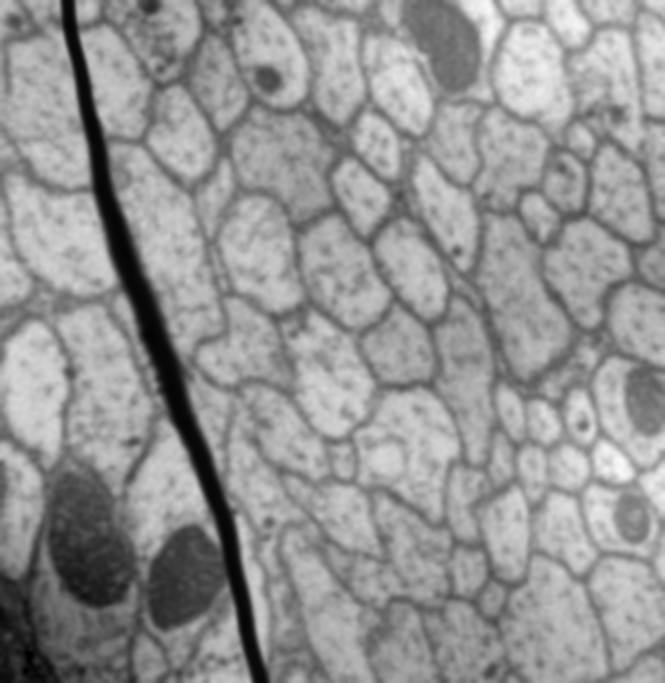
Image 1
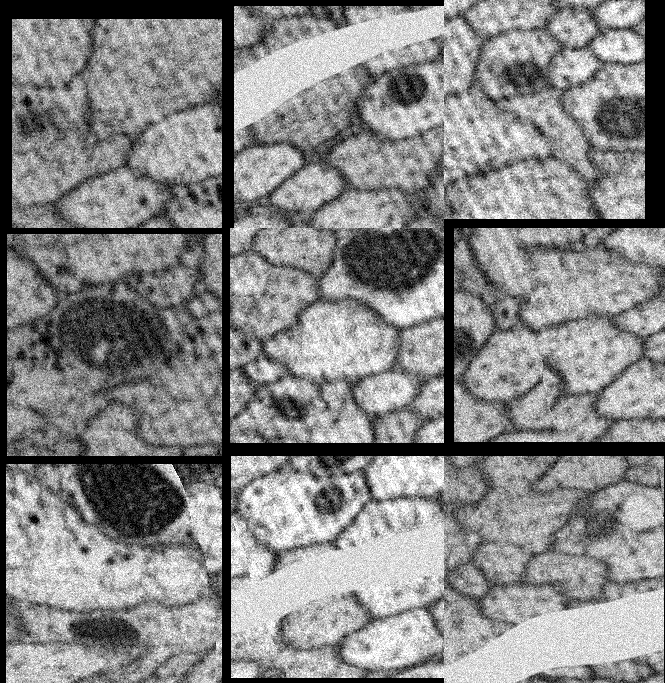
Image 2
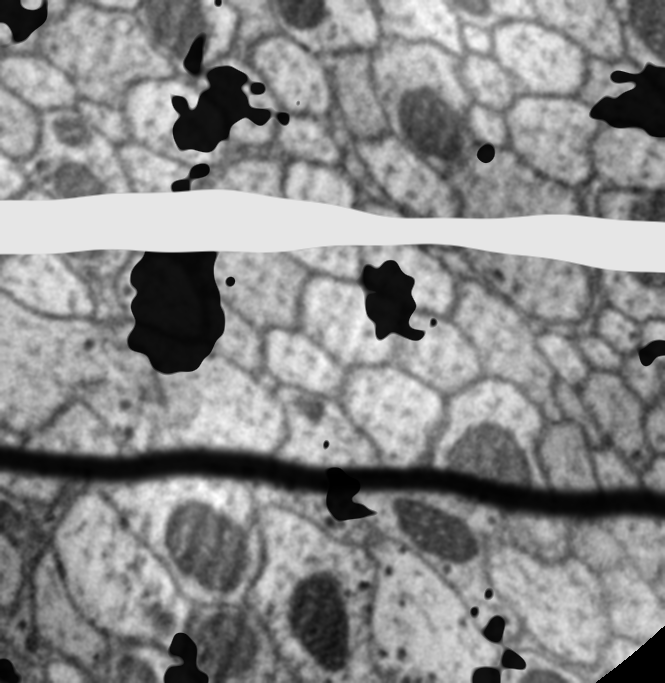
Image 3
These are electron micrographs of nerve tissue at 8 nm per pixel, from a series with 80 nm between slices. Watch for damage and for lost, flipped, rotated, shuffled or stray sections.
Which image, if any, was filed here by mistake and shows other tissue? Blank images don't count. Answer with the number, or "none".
none

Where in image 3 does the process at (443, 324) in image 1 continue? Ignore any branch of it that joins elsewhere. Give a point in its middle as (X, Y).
(500, 333)

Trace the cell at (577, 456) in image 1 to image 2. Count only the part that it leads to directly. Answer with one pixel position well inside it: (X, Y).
(572, 27)

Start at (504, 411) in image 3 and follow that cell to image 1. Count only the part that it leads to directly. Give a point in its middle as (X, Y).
(407, 450)

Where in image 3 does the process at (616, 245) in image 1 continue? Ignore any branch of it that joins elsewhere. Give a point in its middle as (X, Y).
(552, 135)

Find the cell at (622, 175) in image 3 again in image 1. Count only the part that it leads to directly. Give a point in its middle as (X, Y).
(645, 326)

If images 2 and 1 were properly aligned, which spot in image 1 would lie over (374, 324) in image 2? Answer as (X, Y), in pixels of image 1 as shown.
(516, 58)

